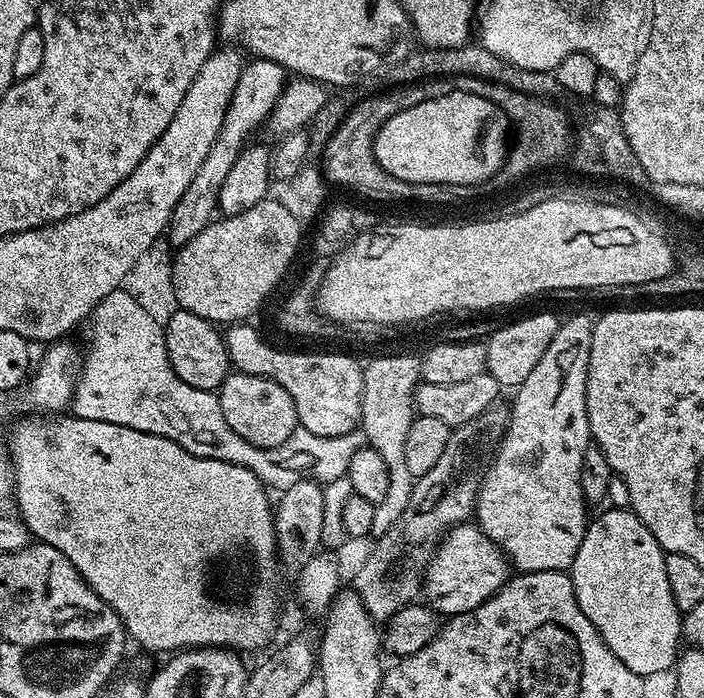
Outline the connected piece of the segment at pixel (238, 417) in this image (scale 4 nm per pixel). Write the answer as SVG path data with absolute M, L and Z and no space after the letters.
M233 371L220 383L218 395L222 415L225 416L226 422L230 422L234 434L246 438L246 442L254 446L259 448L278 446L286 442L286 438L290 438L290 434L294 434L298 427L294 402L290 394L286 394L286 390L278 386L278 382L258 378L254 374Z

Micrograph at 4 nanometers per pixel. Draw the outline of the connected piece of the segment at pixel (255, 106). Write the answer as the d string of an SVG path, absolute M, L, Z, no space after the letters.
M256 58L245 63L241 68L238 86L234 88L230 106L226 110L226 118L222 120L222 130L218 132L214 146L210 146L210 154L206 154L206 162L198 166L198 174L194 174L194 182L186 186L186 194L178 198L178 206L174 206L172 211L166 240L173 244L173 249L179 250L217 219L222 182L226 182L226 174L230 174L241 152L249 147L251 140L248 139L251 138L256 127L259 124L261 127L267 121L268 115L272 113L282 94L285 83L286 73L282 66L278 66L278 62Z

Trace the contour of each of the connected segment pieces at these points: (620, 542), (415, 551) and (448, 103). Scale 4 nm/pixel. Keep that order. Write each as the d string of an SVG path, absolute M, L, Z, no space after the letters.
M609 507L607 511L601 516L593 515L589 519L588 529L585 530L582 538L582 546L578 546L578 554L570 569L574 594L578 598L578 606L582 606L582 614L586 614L586 618L590 618L590 622L594 622L598 634L604 639L606 646L610 646L610 650L614 650L614 654L618 654L618 658L622 658L622 662L626 662L626 666L630 666L630 670L634 670L634 674L651 678L651 676L658 675L659 672L666 671L667 668L669 671L677 662L678 653L682 648L682 613L674 602L674 594L670 594L670 578L666 578L666 562L664 561L666 553L654 538L654 534L650 534L650 530L642 523L639 516L627 508Z
M497 402L478 417L452 428L446 450L434 466L412 485L410 506L384 536L375 541L366 564L355 569L354 590L377 622L386 622L398 610L417 603L422 596L422 577L432 563L442 537L462 523L471 521L484 473L508 430L509 409Z
M449 90L441 91L440 96L434 97L428 101L419 102L418 106L413 106L408 110L403 110L400 114L395 114L380 130L373 139L373 152L378 162L382 166L382 170L388 174L392 174L398 179L404 179L408 183L438 183L446 185L463 184L476 185L491 179L493 175L504 165L504 161L508 159L510 151L510 123L505 112L496 105L493 100L482 98L476 93L470 92L452 92Z

